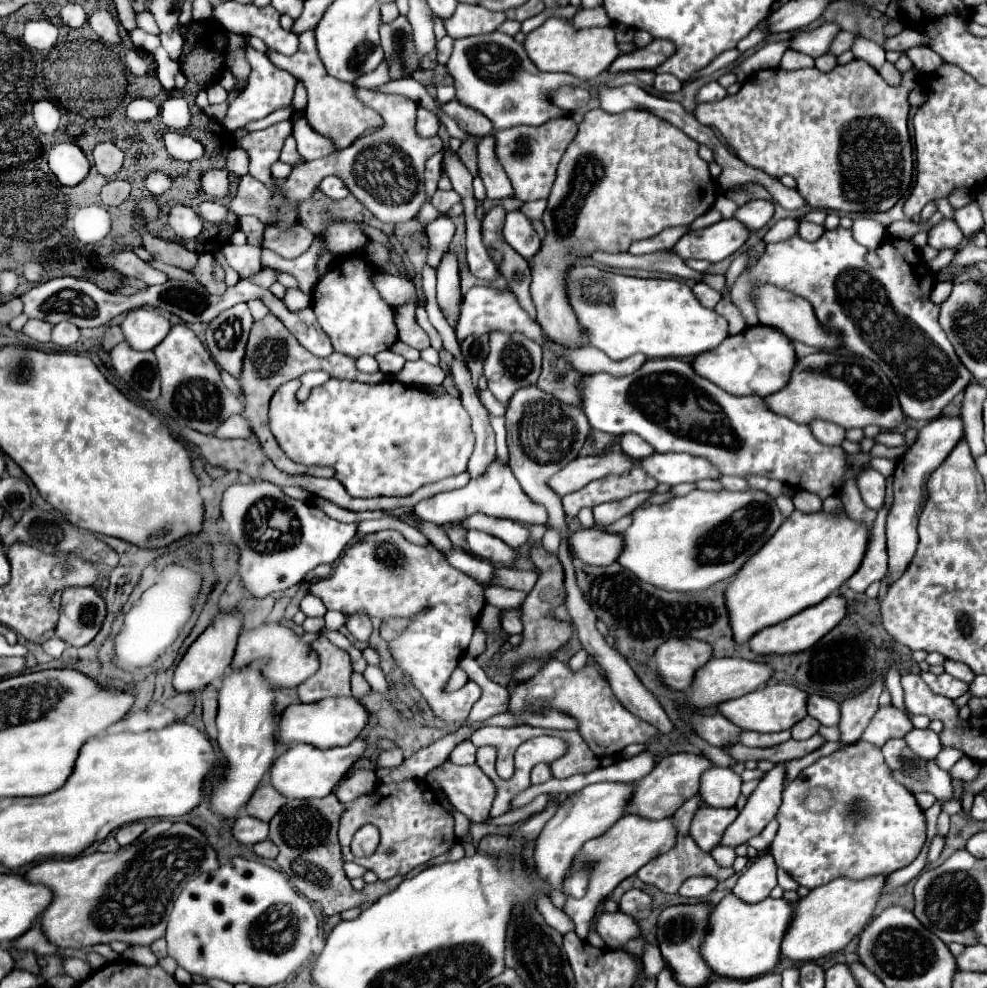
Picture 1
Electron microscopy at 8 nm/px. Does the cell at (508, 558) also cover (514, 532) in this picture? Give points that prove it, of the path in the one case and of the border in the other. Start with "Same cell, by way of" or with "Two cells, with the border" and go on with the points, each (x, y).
Two cells, with the border (467, 532), (471, 530), (483, 531), (494, 537), (499, 537), (506, 545), (515, 548)

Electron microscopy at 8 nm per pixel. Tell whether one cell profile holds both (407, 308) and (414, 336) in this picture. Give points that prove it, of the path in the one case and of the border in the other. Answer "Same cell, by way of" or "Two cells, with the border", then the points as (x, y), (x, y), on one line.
Same cell, by way of (408, 323)

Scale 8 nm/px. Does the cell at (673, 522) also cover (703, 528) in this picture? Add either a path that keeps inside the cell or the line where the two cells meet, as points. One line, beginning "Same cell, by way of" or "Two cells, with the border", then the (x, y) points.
Same cell, by way of (686, 531)

